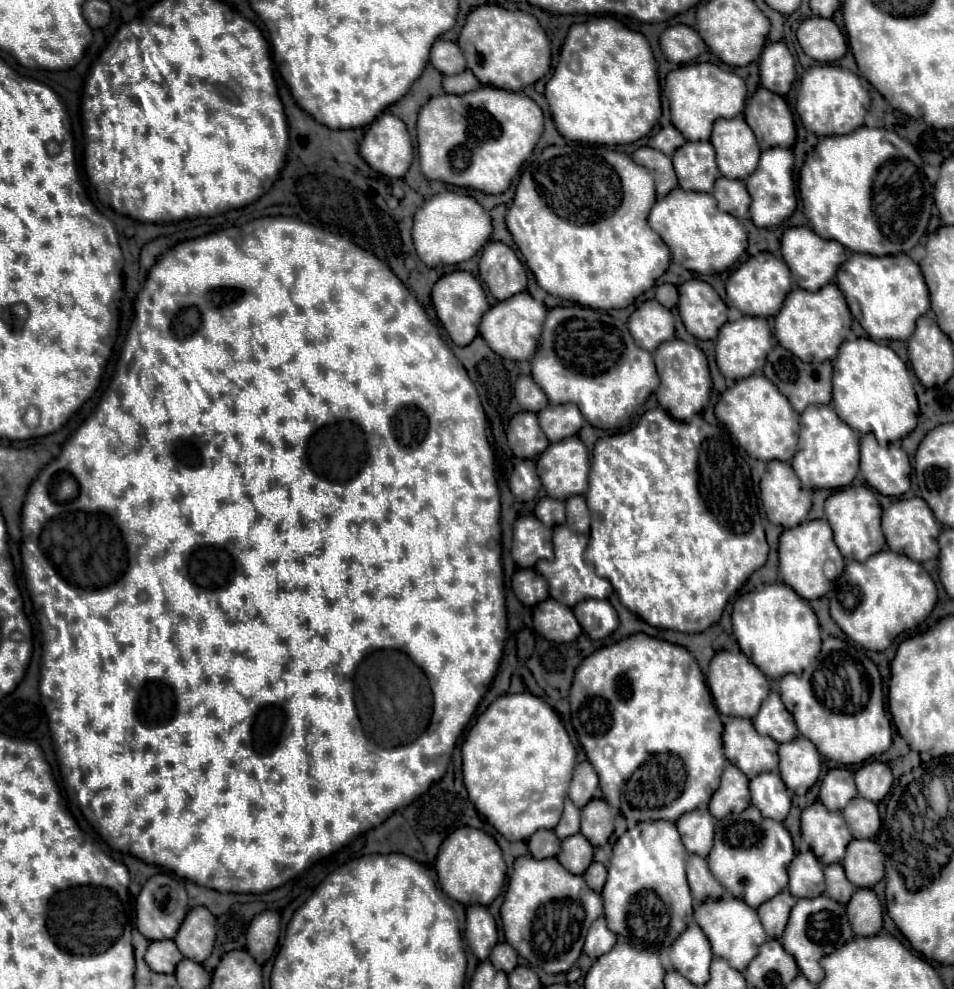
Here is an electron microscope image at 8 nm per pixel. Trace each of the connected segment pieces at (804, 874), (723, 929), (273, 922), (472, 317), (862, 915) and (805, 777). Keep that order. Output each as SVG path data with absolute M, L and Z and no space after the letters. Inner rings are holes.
M811 851L797 853L791 861L791 867L787 867L789 873L789 891L797 899L801 897L815 897L825 893L825 879L823 879L823 867L811 855Z
M723 895L723 899L707 899L707 903L701 903L695 909L695 921L699 927L703 927L703 933L707 939L711 939L711 949L715 957L727 959L731 967L737 971L745 971L747 963L757 955L759 947L767 941L767 933L763 931L763 925L757 927L757 911L753 907L747 907L741 899L735 899L733 895Z
M263 911L257 917L253 917L245 937L247 937L247 951L259 965L263 965L273 955L279 941L279 913Z
M453 271L453 273L443 275L433 285L431 301L435 305L439 321L443 323L443 327L447 329L447 333L455 345L469 345L477 337L479 319L489 309L489 303L487 303L487 297L485 297L481 283L467 271Z
M857 889L847 903L847 917L855 935L877 935L883 927L883 909L875 891Z
M795 737L791 743L779 745L779 773L787 789L805 795L817 781L821 771L821 755L807 737Z

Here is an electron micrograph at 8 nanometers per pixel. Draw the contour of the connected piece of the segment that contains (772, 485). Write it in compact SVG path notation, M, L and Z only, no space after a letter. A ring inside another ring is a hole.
M769 461L761 477L761 501L767 519L785 529L799 525L811 507L811 497L801 489L801 483L789 463Z

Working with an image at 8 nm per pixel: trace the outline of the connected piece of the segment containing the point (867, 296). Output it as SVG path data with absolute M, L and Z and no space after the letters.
M853 253L837 271L837 287L843 291L853 319L869 333L871 339L905 341L915 329L917 317L929 311L929 291L919 265L909 255L863 255Z

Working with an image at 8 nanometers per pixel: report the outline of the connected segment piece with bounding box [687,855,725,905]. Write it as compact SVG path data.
M689 855L687 879L689 879L689 887L691 887L691 895L693 895L695 905L699 905L705 897L721 897L725 893L721 883L711 875L707 861L699 855Z

